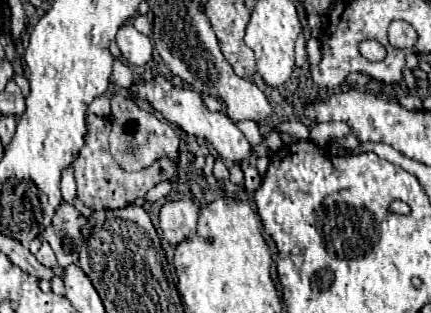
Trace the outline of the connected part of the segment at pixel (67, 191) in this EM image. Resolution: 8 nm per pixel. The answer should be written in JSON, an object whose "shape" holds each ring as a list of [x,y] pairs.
{"shape":[[[65,167],[63,175],[61,175],[61,195],[67,203],[73,203],[75,197],[75,179],[73,179],[73,169]]]}

